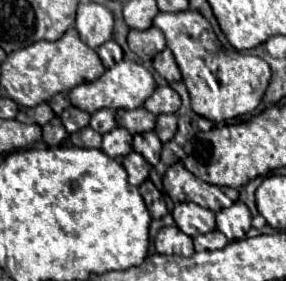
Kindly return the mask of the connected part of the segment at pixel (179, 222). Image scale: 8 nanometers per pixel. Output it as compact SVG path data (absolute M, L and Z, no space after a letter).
M179 203L173 209L175 225L189 237L209 233L215 229L215 213L197 203Z

